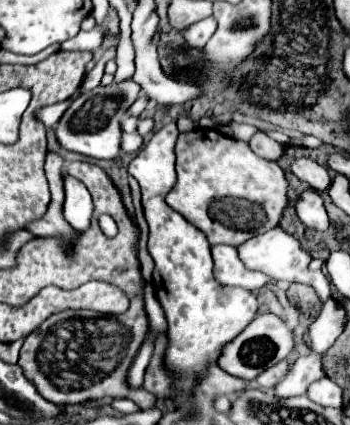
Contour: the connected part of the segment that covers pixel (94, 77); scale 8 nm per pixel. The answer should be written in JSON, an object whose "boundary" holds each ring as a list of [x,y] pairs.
{"boundary":[[[110,48],[102,52],[97,59],[95,59],[95,66],[88,71],[82,81],[81,86],[86,90],[94,89],[100,85],[102,76],[105,71],[106,62],[116,56],[116,48]]]}

